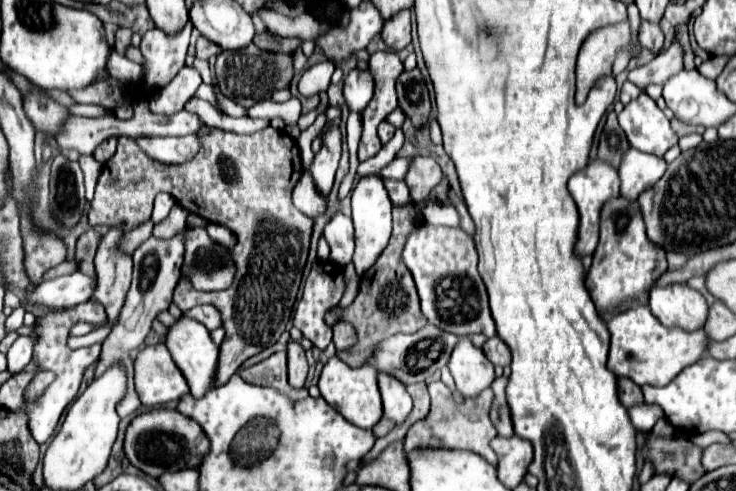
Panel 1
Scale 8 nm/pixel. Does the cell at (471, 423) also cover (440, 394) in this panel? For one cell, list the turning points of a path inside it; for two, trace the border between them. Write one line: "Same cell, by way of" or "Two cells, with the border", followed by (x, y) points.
Same cell, by way of (454, 409)

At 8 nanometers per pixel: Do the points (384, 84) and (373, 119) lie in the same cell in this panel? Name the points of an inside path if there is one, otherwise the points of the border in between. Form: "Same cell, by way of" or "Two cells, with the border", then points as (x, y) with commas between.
Same cell, by way of (378, 114)

